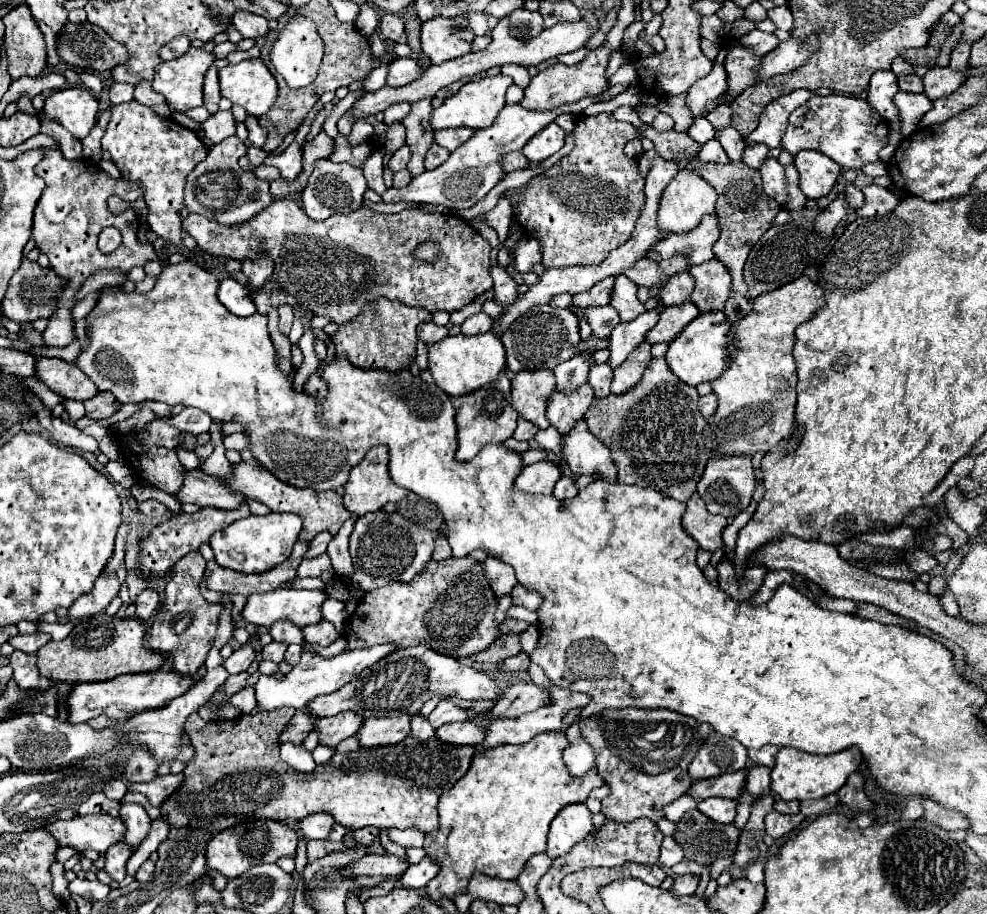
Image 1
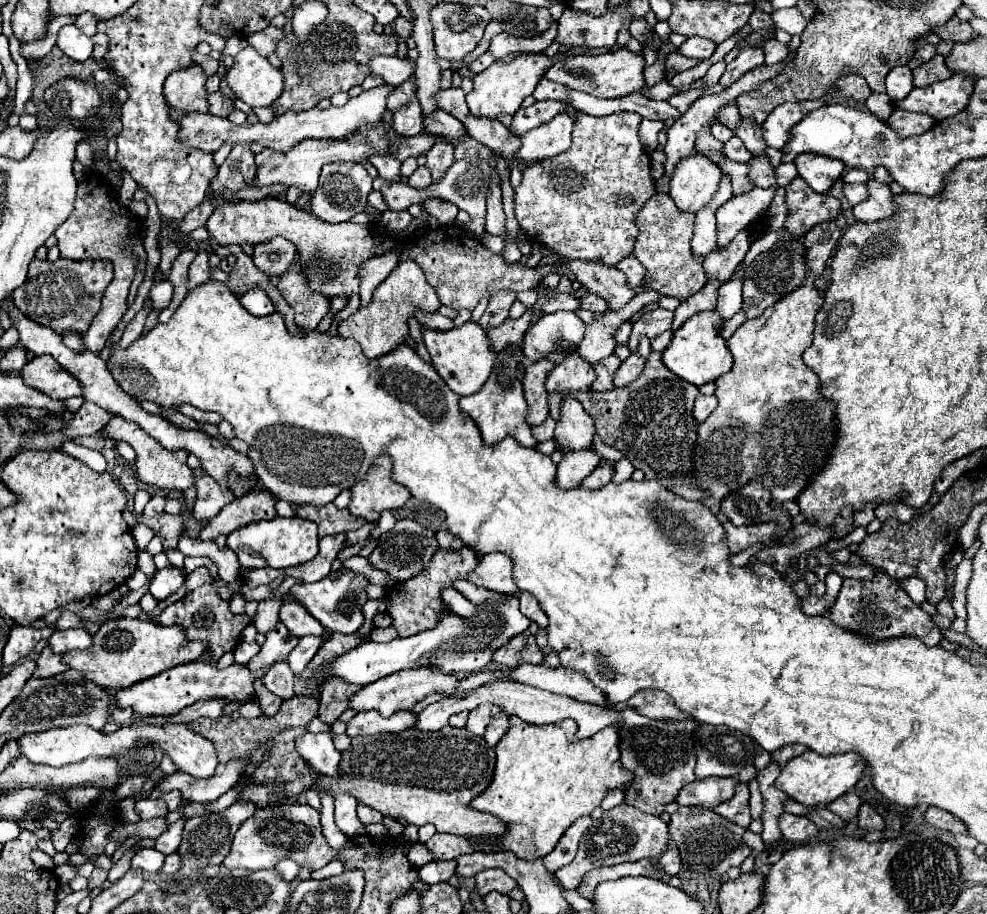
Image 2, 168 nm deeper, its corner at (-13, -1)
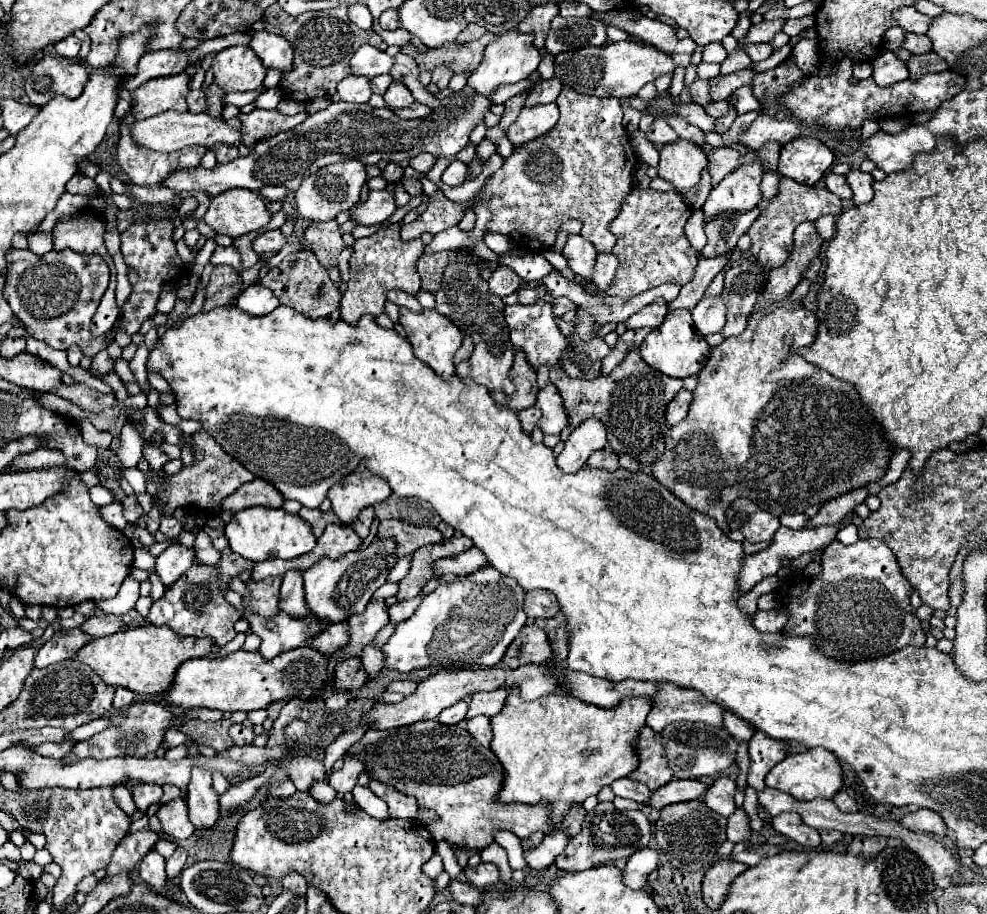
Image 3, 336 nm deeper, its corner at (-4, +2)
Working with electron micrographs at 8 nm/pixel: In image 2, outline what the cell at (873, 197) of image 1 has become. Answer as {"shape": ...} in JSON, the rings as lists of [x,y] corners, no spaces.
{"shape":[[[870,179],[866,183],[868,187],[868,199],[858,203],[854,207],[854,219],[856,221],[880,221],[880,219],[888,219],[890,215],[894,215],[896,211],[896,203],[894,203],[894,195],[890,191],[890,187],[886,183],[878,183],[874,179]]]}

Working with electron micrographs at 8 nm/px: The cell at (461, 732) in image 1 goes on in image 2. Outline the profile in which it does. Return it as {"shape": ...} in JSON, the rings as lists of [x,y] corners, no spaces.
{"shape":[[[484,703],[482,707],[476,707],[474,711],[470,711],[466,729],[468,729],[472,735],[484,735],[488,721],[490,721],[496,713],[500,713],[500,711],[502,711],[502,707],[492,705],[492,703]]]}

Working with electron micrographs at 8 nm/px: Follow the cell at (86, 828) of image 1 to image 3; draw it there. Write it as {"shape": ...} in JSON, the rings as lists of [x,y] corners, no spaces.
{"shape":[[[179,796],[177,800],[171,800],[167,804],[163,804],[157,810],[157,818],[161,820],[163,832],[169,834],[171,838],[175,838],[177,842],[179,840],[187,840],[187,838],[193,836],[195,826],[187,818],[187,804],[185,804],[183,796]]]}

